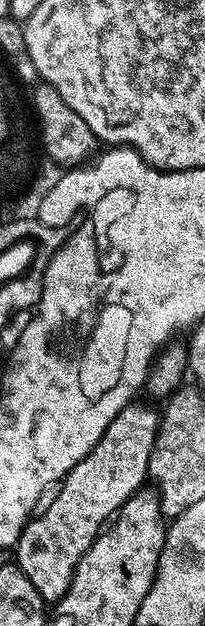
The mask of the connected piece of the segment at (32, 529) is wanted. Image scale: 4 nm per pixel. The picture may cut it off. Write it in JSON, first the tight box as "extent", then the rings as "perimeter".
{"extent":[16,404,160,602],"perimeter":[[[128,404],[119,411],[116,419],[108,423],[104,435],[100,435],[96,447],[92,447],[92,451],[88,451],[88,455],[84,455],[84,459],[80,459],[80,463],[76,463],[76,467],[72,467],[72,471],[62,478],[58,485],[56,500],[52,502],[52,508],[44,511],[42,517],[34,517],[27,521],[22,528],[22,534],[19,535],[16,546],[16,565],[22,570],[28,583],[36,587],[43,602],[61,601],[62,596],[70,589],[76,567],[88,551],[88,547],[92,547],[92,543],[98,538],[107,522],[117,514],[118,508],[131,495],[143,488],[147,480],[150,472],[150,456],[158,434],[160,413],[157,408],[154,410],[150,405],[138,404]]]}

